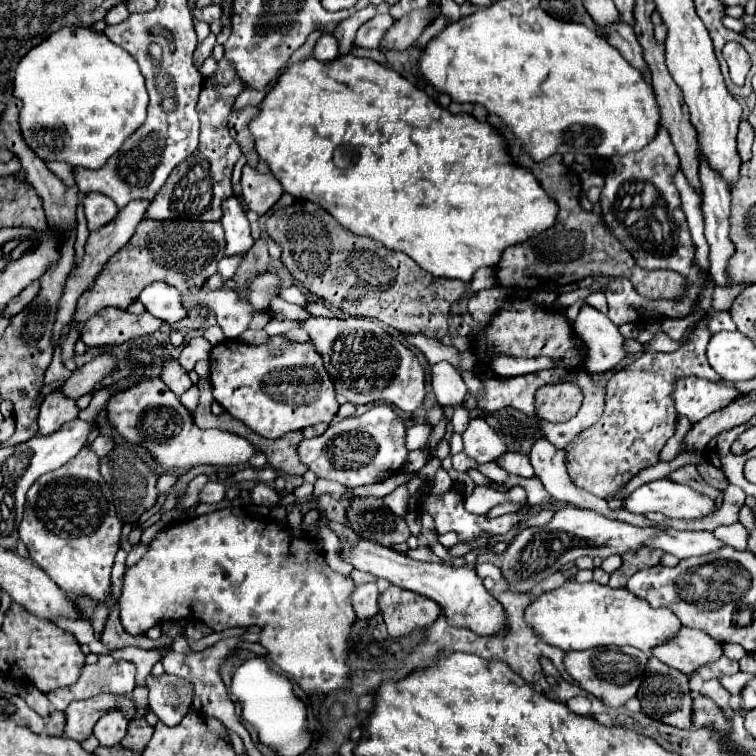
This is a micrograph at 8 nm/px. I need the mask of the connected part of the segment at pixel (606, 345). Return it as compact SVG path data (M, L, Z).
M586 302L580 306L574 332L588 346L588 358L584 366L592 374L612 370L626 356L626 350L622 348L624 336L618 332L618 326Z

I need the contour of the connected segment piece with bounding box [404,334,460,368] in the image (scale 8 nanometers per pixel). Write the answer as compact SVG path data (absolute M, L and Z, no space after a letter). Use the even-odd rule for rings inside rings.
M404 334L404 336L406 336L406 340L408 340L410 344L414 344L420 352L426 354L426 358L428 358L430 364L448 360L454 368L458 366L458 362L460 362L460 350L458 350L458 348L446 346L446 344L438 342L438 340L426 338L426 336L408 336L408 334Z

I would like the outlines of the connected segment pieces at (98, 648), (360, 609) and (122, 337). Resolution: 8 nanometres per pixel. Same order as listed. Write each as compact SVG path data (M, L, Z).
M60 618L54 621L55 625L70 634L74 634L79 644L92 646L94 654L108 654L108 648L94 636L92 624L86 620L72 620L72 618Z
M368 582L362 586L356 586L354 592L350 594L352 598L352 608L358 618L370 618L378 612L378 588L376 582Z
M108 306L86 322L80 340L86 346L116 346L132 338L152 334L160 326L162 326L162 320L148 312L136 316L126 310Z

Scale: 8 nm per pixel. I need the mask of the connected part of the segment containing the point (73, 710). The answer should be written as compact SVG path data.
M100 694L86 700L74 700L66 708L66 726L64 736L72 740L86 740L92 734L94 724L102 714L110 708L120 708L126 712L128 718L134 716L134 704L128 696L114 696L114 694Z

